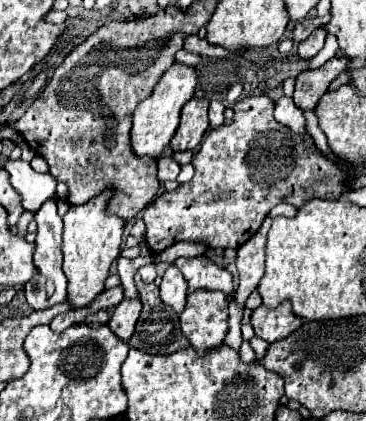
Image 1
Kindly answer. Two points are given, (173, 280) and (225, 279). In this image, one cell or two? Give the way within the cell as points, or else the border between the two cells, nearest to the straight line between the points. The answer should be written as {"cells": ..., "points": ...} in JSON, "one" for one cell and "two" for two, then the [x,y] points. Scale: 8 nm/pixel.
{"cells":"two","points":[[173,265],[176,268],[178,268],[178,270],[182,273],[182,276],[184,276],[184,278],[186,279],[186,282],[188,283],[189,293]]}

